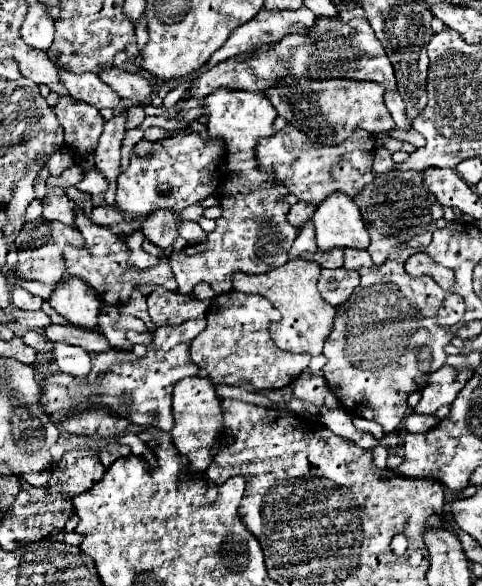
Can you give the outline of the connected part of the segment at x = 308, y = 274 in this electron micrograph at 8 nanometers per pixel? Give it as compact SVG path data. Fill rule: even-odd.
M295 258L283 264L281 268L275 268L261 276L235 274L233 290L245 292L245 294L259 294L267 298L281 312L283 316L281 322L271 324L271 338L281 350L319 356L323 352L323 342L333 330L333 320L335 320L335 308L327 304L317 292L319 274L321 274L321 266L317 262Z

